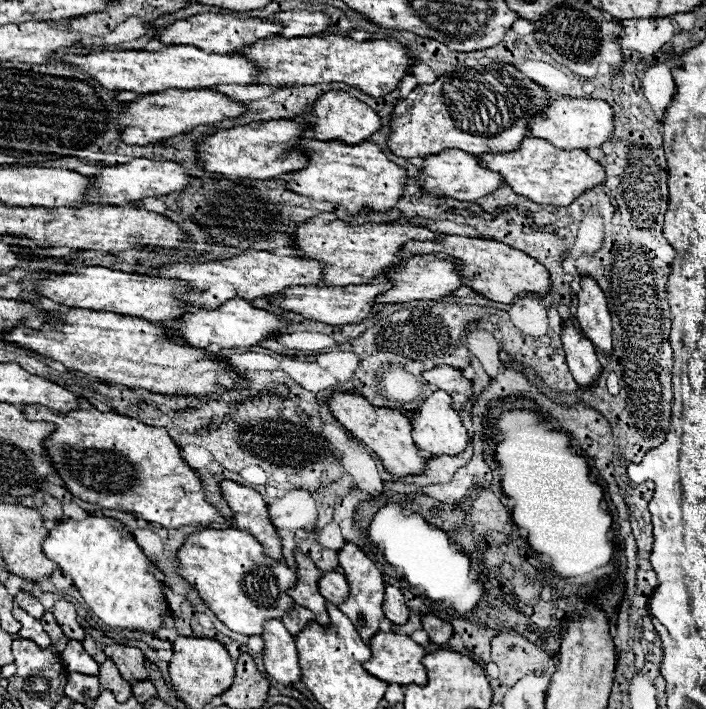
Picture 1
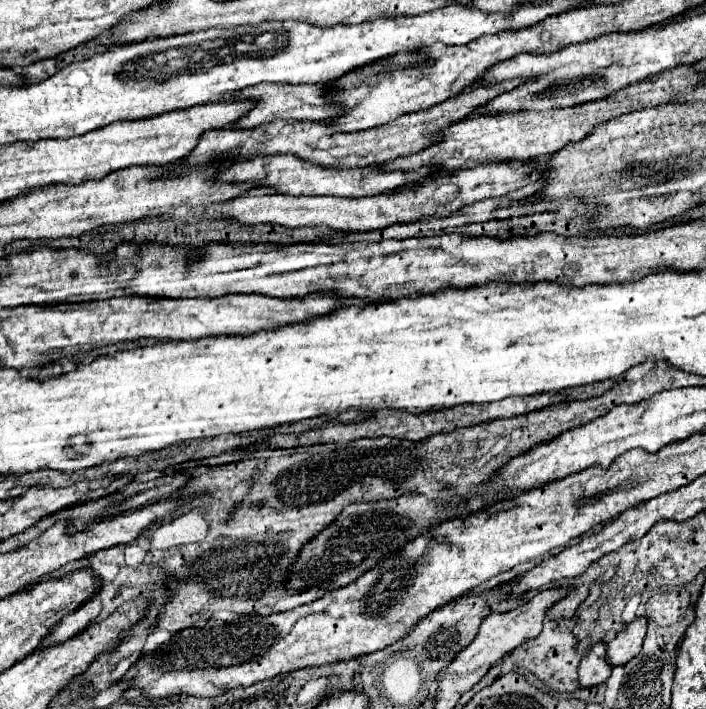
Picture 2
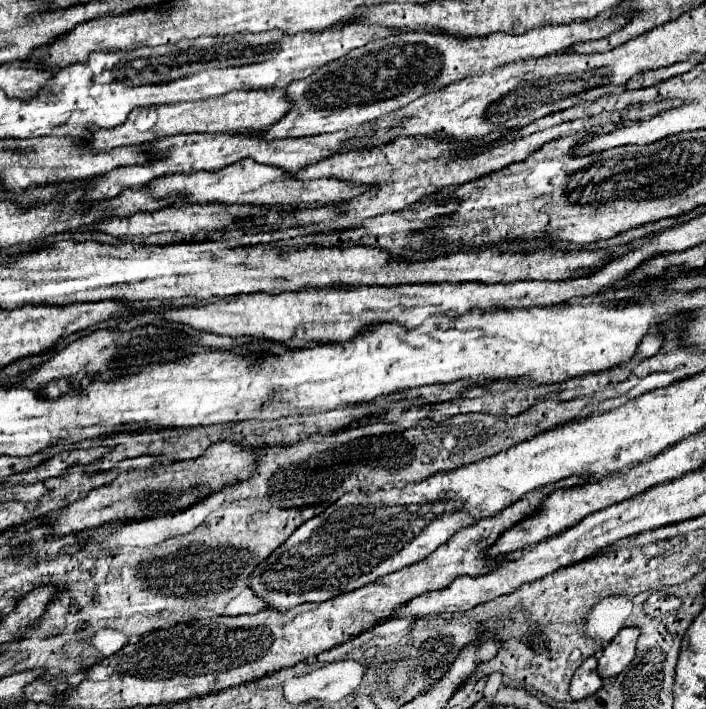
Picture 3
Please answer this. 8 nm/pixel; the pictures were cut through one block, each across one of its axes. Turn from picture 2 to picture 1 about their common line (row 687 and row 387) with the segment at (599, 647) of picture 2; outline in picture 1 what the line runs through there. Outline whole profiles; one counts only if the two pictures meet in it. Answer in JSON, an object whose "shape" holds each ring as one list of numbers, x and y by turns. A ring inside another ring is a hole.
{"shape":[[574,318,566,320,564,330,562,330,562,344,566,350,566,360,568,360,570,372,574,374,574,380,578,382,578,386,592,388,596,380,600,378,602,368,596,358,592,342,572,324,574,324]]}

